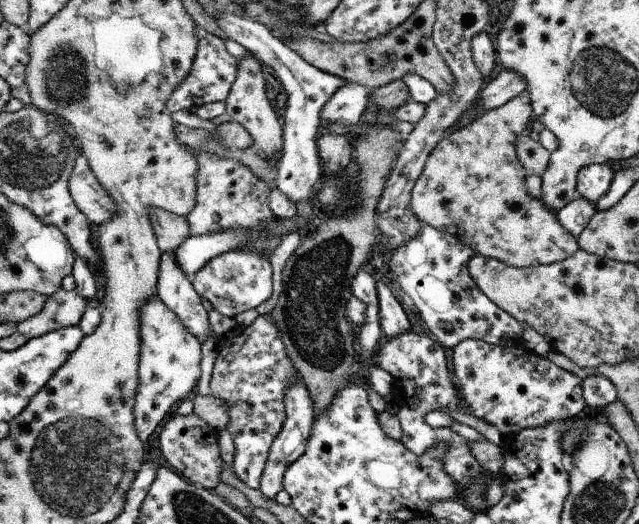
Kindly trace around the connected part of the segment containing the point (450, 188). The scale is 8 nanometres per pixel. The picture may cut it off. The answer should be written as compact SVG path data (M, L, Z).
M524 91L504 106L489 109L465 128L443 138L427 158L423 173L413 188L410 208L415 217L423 224L455 236L476 255L499 260L511 267L551 265L575 254L580 249L578 240L559 223L555 213L548 212L526 192L525 178L529 174L518 160L516 143L531 115L532 103Z

